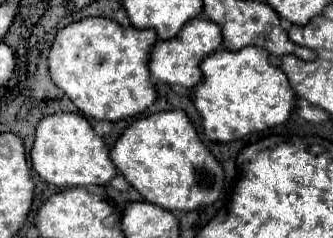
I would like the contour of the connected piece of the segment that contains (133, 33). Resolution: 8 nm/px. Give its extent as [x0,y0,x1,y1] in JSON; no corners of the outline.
[49,18,157,122]

